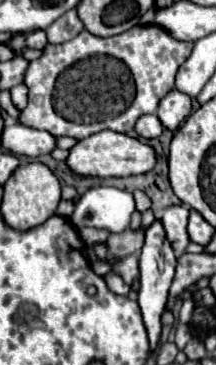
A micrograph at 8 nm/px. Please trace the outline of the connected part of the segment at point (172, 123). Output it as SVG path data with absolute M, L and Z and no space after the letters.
M171 90L161 102L157 116L167 130L177 130L191 114L191 98L179 90Z

